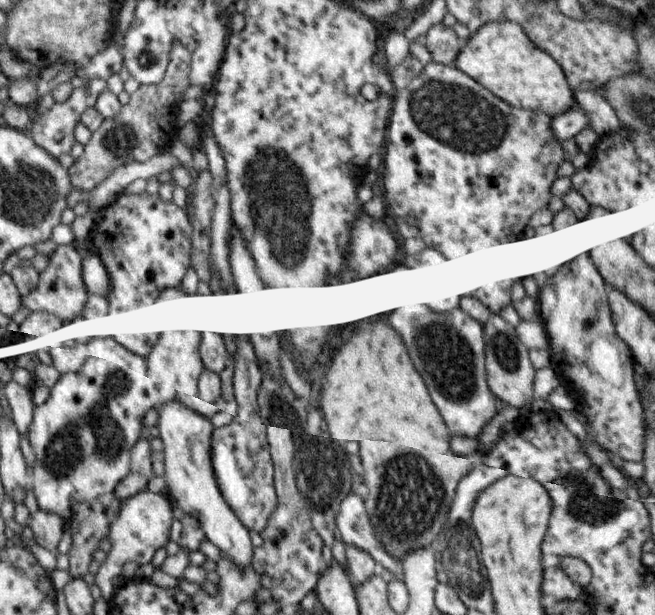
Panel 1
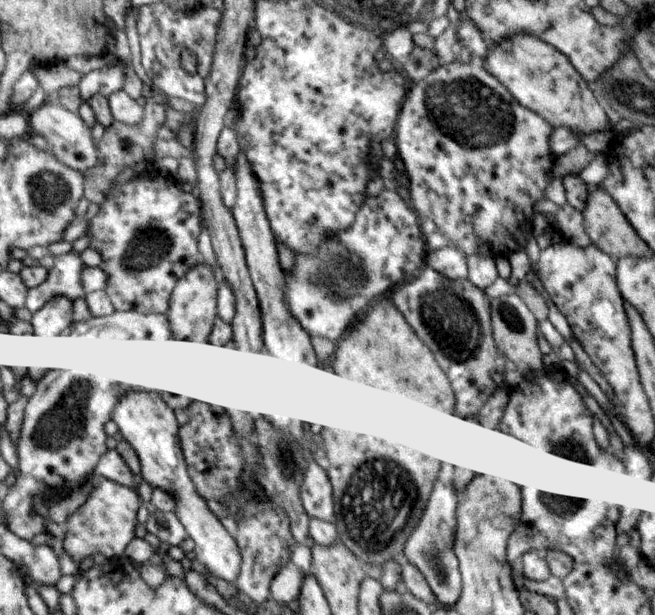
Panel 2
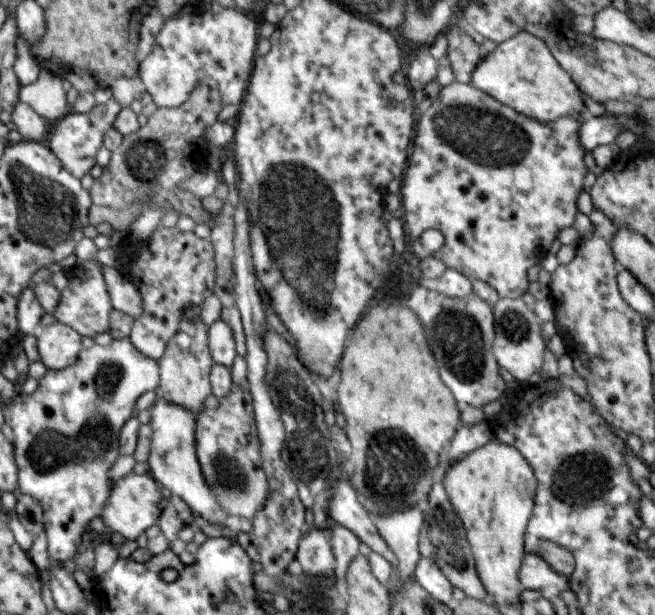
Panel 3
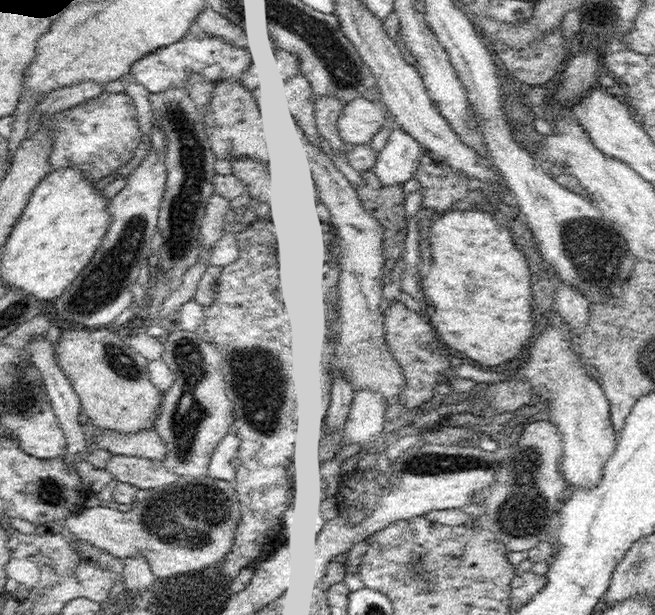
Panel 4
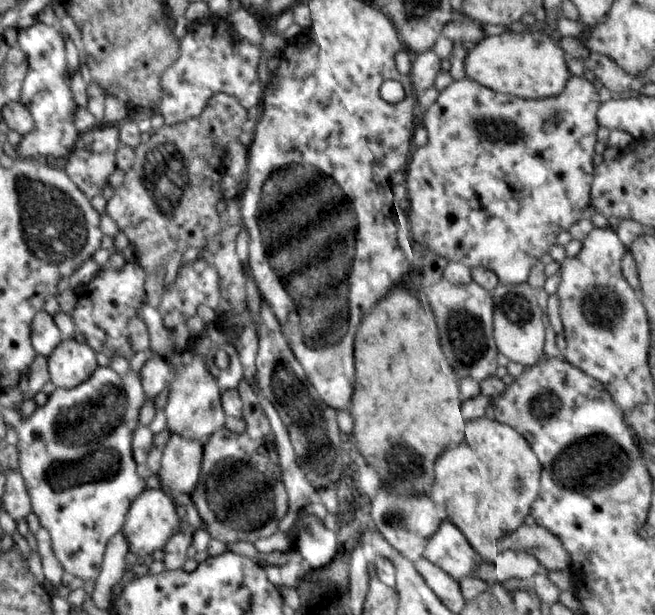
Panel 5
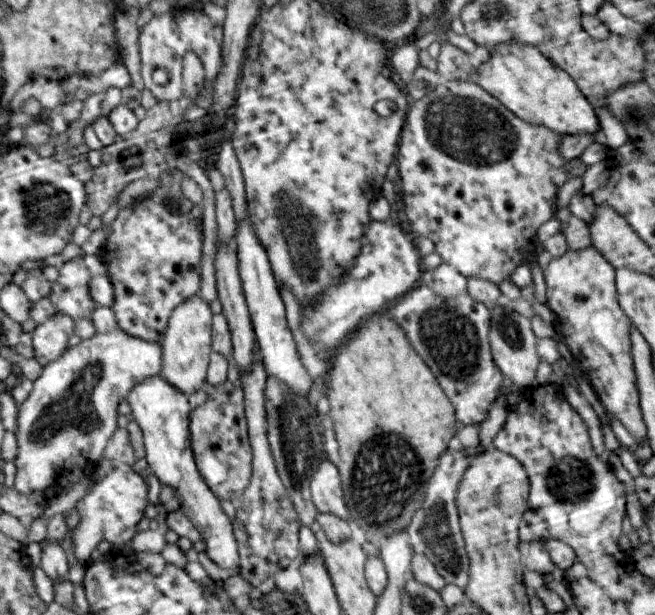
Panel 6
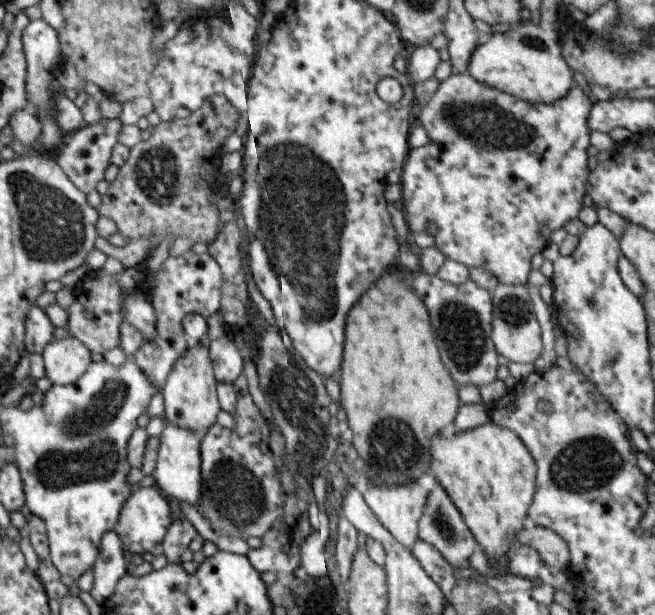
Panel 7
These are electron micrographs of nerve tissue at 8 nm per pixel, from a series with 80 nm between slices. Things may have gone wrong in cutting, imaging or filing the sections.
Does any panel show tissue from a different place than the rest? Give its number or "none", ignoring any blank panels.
4

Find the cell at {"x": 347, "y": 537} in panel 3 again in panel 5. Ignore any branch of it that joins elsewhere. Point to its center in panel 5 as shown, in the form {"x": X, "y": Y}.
{"x": 359, "y": 576}

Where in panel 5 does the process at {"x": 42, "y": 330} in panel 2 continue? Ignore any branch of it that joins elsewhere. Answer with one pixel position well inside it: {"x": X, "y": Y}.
{"x": 71, "y": 364}

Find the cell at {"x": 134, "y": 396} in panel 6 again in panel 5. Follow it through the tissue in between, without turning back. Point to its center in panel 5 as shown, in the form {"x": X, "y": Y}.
{"x": 181, "y": 469}

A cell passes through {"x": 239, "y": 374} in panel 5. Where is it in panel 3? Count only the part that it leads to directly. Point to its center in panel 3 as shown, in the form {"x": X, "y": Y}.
{"x": 223, "y": 347}

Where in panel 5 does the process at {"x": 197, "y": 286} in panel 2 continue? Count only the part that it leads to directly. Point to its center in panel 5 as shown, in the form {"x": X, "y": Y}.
{"x": 195, "y": 411}

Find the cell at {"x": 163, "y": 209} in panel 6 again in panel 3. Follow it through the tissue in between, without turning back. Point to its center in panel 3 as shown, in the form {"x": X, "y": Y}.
{"x": 174, "y": 271}

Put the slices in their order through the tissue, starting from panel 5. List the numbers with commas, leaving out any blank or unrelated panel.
5, 7, 3, 1, 6, 2

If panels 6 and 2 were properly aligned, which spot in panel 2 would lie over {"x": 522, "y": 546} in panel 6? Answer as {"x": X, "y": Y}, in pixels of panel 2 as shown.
{"x": 519, "y": 560}

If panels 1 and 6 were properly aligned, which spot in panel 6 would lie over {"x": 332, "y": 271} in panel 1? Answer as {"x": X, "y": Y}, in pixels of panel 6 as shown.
{"x": 351, "y": 293}

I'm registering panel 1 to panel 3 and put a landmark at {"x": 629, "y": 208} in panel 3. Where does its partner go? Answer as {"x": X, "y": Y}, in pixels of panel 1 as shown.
{"x": 612, "y": 196}

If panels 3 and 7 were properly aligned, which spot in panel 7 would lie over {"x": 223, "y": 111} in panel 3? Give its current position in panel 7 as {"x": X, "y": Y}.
{"x": 226, "y": 123}

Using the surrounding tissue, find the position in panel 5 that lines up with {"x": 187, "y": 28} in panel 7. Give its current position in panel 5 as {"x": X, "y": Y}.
{"x": 188, "y": 28}

